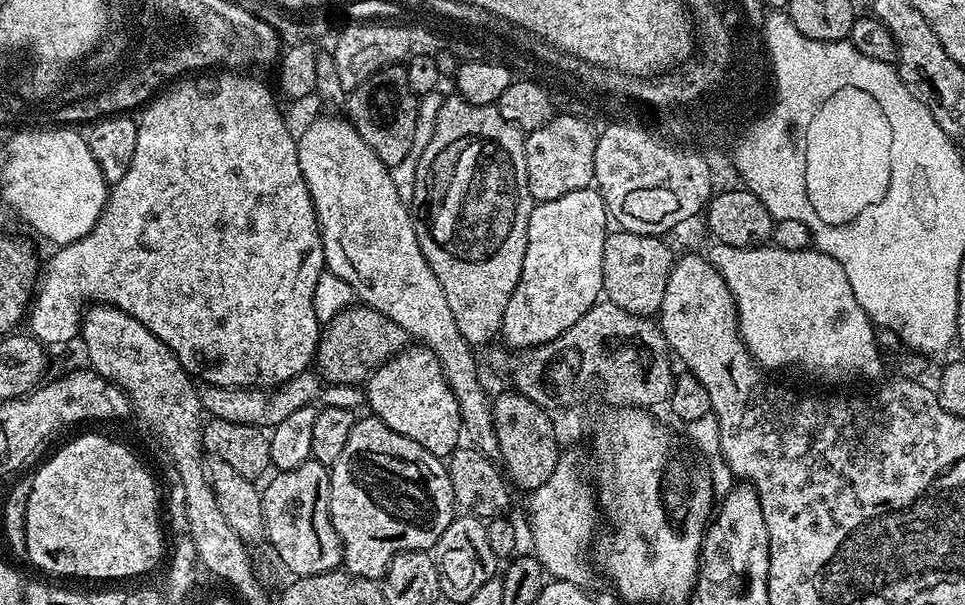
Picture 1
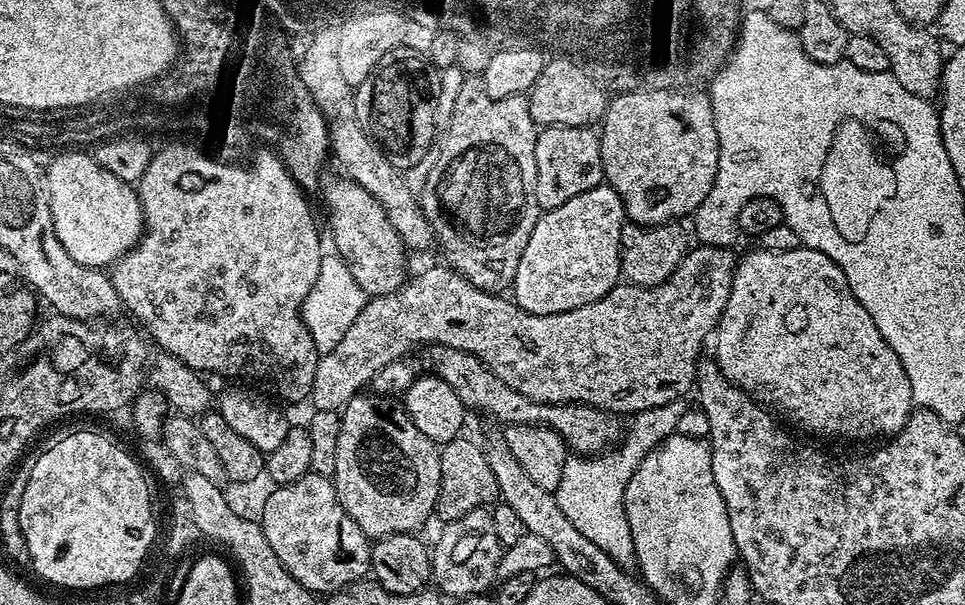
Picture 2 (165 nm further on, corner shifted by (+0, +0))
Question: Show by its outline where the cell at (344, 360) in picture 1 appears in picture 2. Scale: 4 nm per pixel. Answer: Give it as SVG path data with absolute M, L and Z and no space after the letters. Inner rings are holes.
M425 344L418 356L419 363L431 375L445 380L458 394L465 409L485 412L493 416L500 426L509 424L541 424L554 430L564 439L569 453L577 457L599 457L607 452L621 439L622 424L611 412L603 412L601 408L591 408L588 404L543 404L526 398L526 394L518 394L518 390L510 390L494 370L490 370L474 354L454 350L454 346L441 344Z

